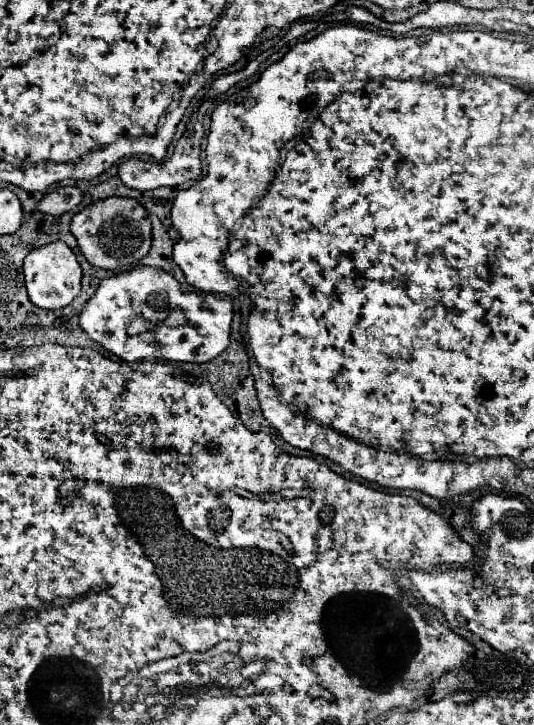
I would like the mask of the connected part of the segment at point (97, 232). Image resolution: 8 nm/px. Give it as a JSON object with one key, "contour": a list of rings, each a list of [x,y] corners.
{"contour":[[[113,196],[113,198],[105,198],[105,200],[99,200],[99,202],[93,202],[93,204],[85,206],[79,214],[73,216],[71,234],[77,238],[79,250],[89,260],[89,264],[93,264],[97,268],[105,268],[105,270],[125,270],[125,268],[137,264],[141,258],[145,258],[149,254],[149,248],[151,248],[151,220],[149,220],[149,214],[133,198],[115,198]]]}

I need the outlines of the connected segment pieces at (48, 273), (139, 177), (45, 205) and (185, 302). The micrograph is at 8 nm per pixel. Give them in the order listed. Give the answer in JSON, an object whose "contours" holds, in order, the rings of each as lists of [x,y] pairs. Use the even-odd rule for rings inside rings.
{"contours":[[[[53,242],[53,244],[31,250],[31,254],[25,256],[23,272],[25,272],[25,284],[27,284],[29,298],[39,308],[47,308],[47,310],[63,308],[71,304],[81,292],[83,270],[77,262],[77,256],[65,242]]],[[[189,124],[189,130],[179,138],[177,148],[175,148],[175,152],[169,160],[149,162],[149,160],[129,158],[129,160],[119,164],[119,178],[123,180],[125,186],[129,186],[133,190],[141,190],[141,192],[155,190],[155,188],[161,188],[161,186],[175,188],[183,182],[197,180],[201,176],[201,138],[203,138],[203,134],[205,134],[203,124]]],[[[65,186],[65,188],[57,188],[55,192],[49,192],[43,196],[43,200],[39,202],[39,212],[43,214],[51,214],[51,216],[61,216],[69,210],[73,210],[79,202],[81,202],[83,194],[79,188],[75,186]]],[[[137,266],[129,272],[105,278],[91,300],[79,314],[79,326],[87,332],[91,340],[113,352],[125,362],[139,360],[173,360],[173,362],[209,362],[217,358],[229,346],[229,332],[233,320],[233,304],[229,300],[217,298],[213,294],[201,294],[195,290],[187,290],[179,284],[169,272]],[[181,310],[185,316],[185,324],[169,326],[169,314]],[[131,314],[141,316],[155,324],[155,330],[147,330],[139,336],[129,336],[127,326],[133,320]]]]}

